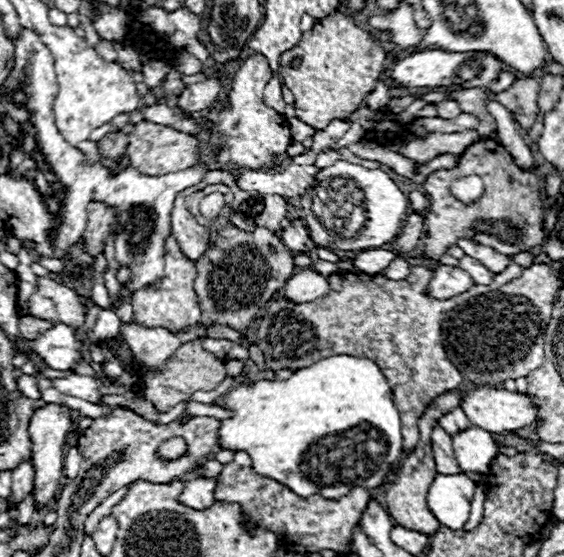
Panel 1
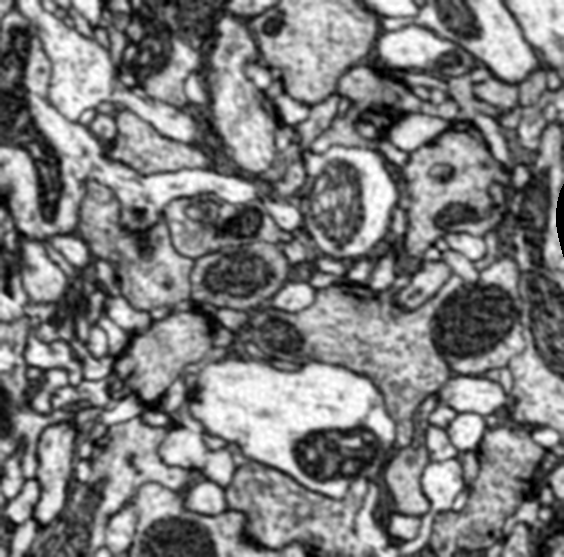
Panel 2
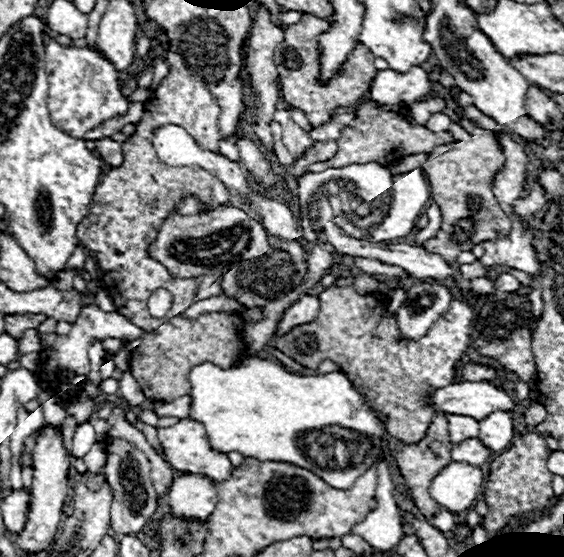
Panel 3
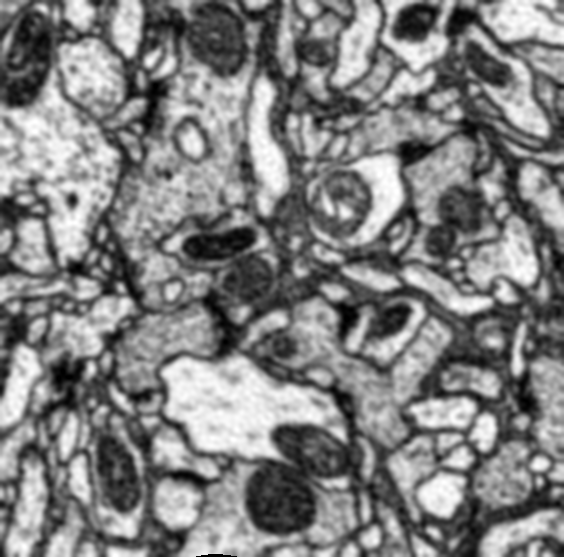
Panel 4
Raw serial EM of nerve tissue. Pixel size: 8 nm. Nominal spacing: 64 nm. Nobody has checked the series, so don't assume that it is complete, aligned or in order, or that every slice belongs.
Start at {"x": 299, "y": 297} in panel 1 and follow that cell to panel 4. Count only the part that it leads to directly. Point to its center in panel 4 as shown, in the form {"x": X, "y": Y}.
{"x": 279, "y": 318}

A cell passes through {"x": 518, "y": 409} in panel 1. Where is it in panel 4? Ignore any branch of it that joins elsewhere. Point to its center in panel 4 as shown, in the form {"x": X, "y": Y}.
{"x": 432, "y": 413}

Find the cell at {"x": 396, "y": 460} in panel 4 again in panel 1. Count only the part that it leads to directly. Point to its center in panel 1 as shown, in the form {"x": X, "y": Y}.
{"x": 408, "y": 501}

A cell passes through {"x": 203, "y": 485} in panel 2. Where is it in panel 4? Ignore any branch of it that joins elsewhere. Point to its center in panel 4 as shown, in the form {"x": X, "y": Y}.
{"x": 177, "y": 501}

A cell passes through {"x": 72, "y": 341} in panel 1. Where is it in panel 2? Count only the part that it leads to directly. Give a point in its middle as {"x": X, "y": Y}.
{"x": 61, "y": 354}

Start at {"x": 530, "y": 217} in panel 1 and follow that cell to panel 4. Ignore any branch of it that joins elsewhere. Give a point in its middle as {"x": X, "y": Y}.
{"x": 452, "y": 215}

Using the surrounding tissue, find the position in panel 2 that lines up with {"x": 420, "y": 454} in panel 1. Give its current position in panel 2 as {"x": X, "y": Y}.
{"x": 415, "y": 444}

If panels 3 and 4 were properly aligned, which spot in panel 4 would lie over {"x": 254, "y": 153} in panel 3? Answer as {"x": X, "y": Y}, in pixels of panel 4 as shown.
{"x": 268, "y": 148}

